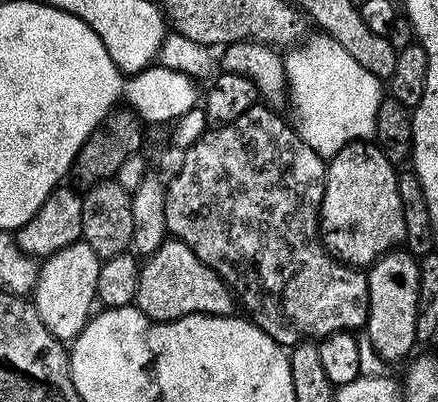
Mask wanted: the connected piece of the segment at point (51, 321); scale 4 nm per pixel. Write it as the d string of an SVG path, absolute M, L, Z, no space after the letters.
M81 240L47 257L39 267L32 302L42 318L43 325L62 342L70 342L84 329L91 312L90 305L97 301L96 292L101 258L94 248Z

